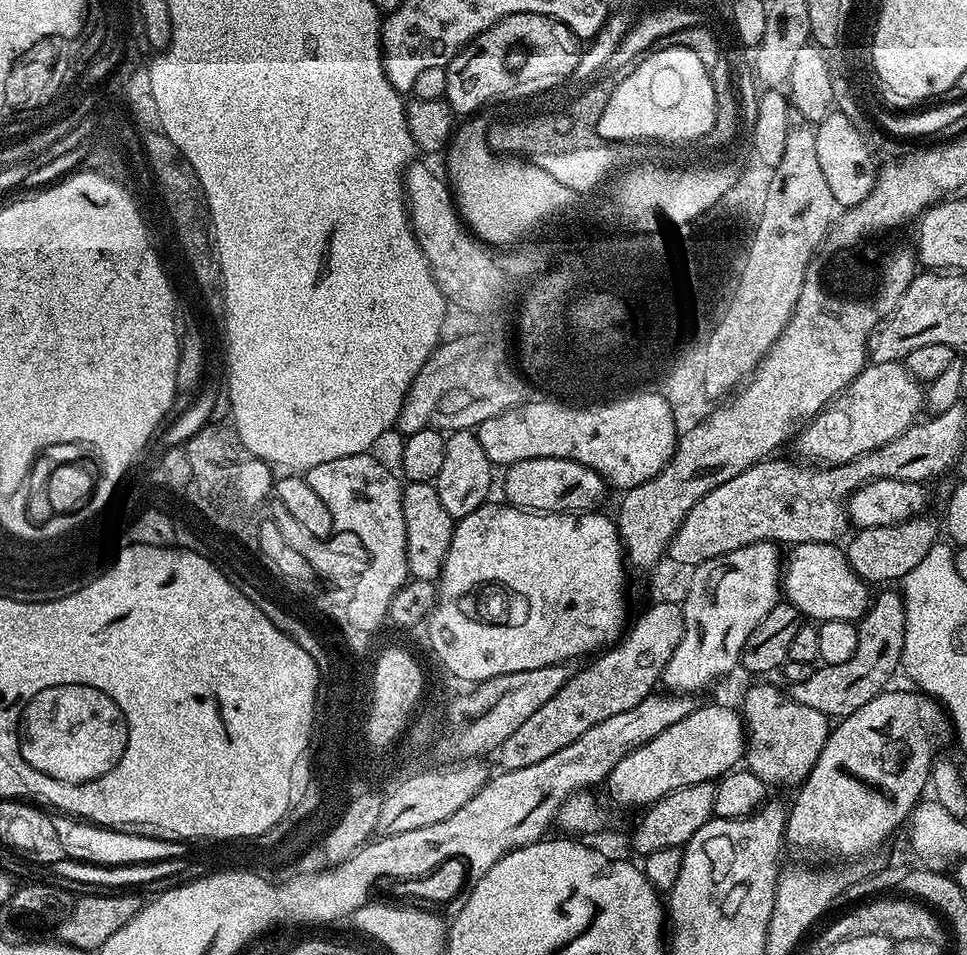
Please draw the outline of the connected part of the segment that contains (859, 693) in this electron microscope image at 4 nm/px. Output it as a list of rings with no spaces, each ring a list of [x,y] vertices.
[[[880,590],[875,593],[869,603],[867,612],[860,617],[856,624],[858,630],[858,650],[854,650],[854,658],[837,664],[824,664],[817,667],[806,678],[806,682],[788,684],[787,695],[794,702],[810,706],[813,710],[821,711],[829,718],[843,718],[854,714],[861,706],[866,706],[870,698],[885,691],[892,680],[892,675],[901,667],[902,642],[906,634],[906,610],[904,597],[899,591]]]

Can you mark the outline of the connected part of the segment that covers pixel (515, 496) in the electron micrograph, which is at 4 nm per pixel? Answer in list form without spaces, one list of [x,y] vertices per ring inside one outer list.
[[[526,458],[526,462],[514,462],[503,469],[504,496],[511,507],[523,508],[529,512],[591,512],[599,509],[606,485],[590,466],[582,466],[566,458]]]

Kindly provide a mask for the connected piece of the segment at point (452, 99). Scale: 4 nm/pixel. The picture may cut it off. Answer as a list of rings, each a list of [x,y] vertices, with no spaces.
[[[510,14],[502,18],[494,26],[490,26],[482,34],[478,34],[476,39],[462,49],[446,69],[446,94],[444,99],[452,107],[453,113],[460,118],[468,118],[479,108],[487,106],[491,100],[500,100],[503,96],[513,96],[520,100],[523,96],[536,96],[539,92],[548,92],[551,88],[556,88],[560,84],[563,76],[571,77],[578,66],[582,51],[581,41],[564,25],[554,18],[543,16],[542,14]]]

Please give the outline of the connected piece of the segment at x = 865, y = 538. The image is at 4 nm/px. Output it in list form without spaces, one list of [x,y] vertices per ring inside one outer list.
[[[921,514],[912,520],[905,520],[903,524],[859,529],[855,533],[857,536],[846,544],[846,555],[860,579],[872,586],[888,586],[891,580],[903,581],[904,576],[910,574],[910,570],[914,570],[922,558],[926,558],[928,549],[937,543],[936,524],[926,517]]]

